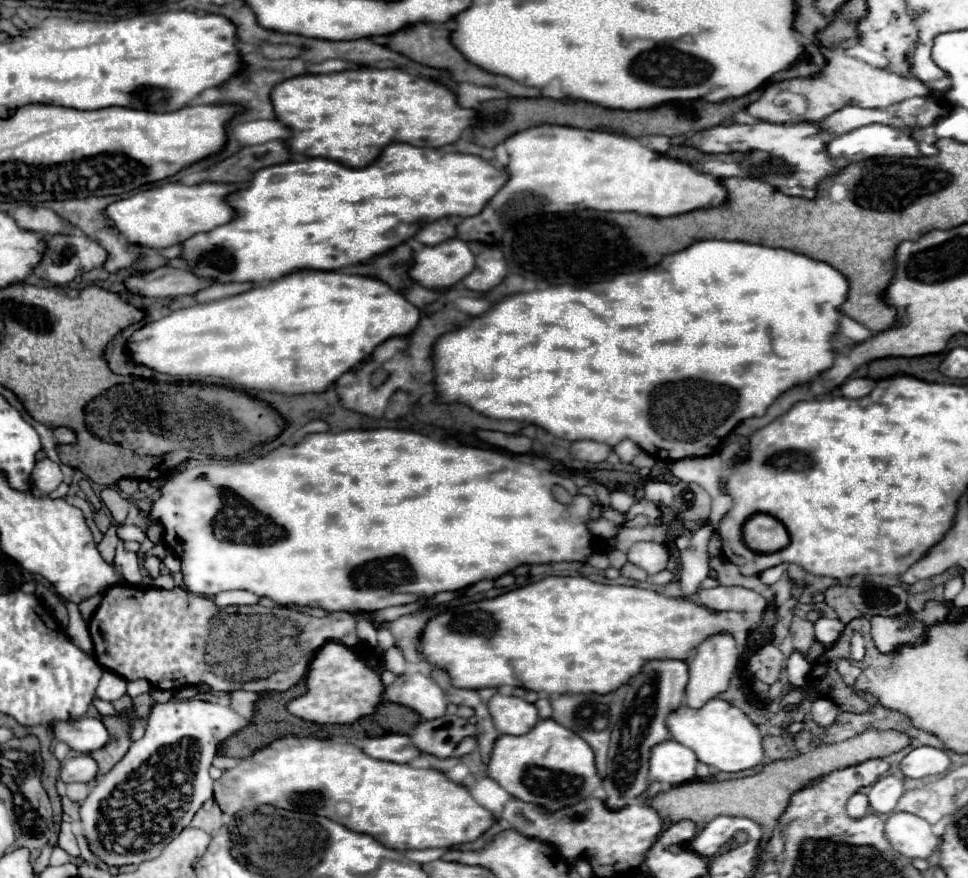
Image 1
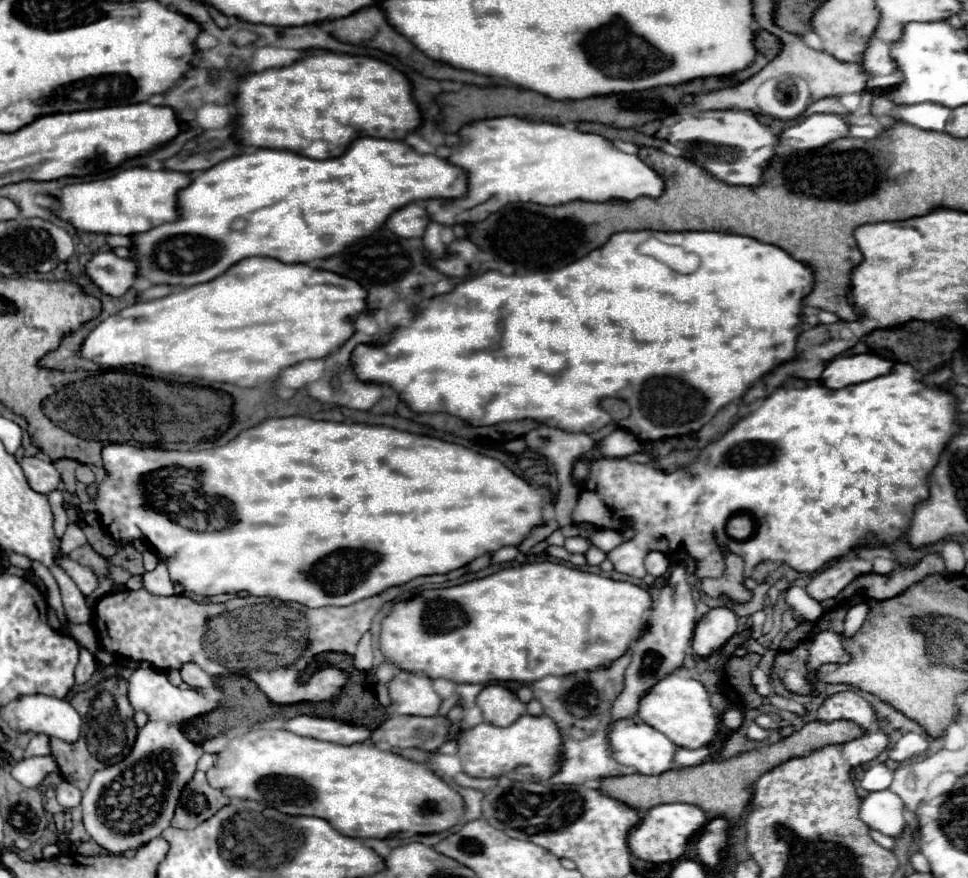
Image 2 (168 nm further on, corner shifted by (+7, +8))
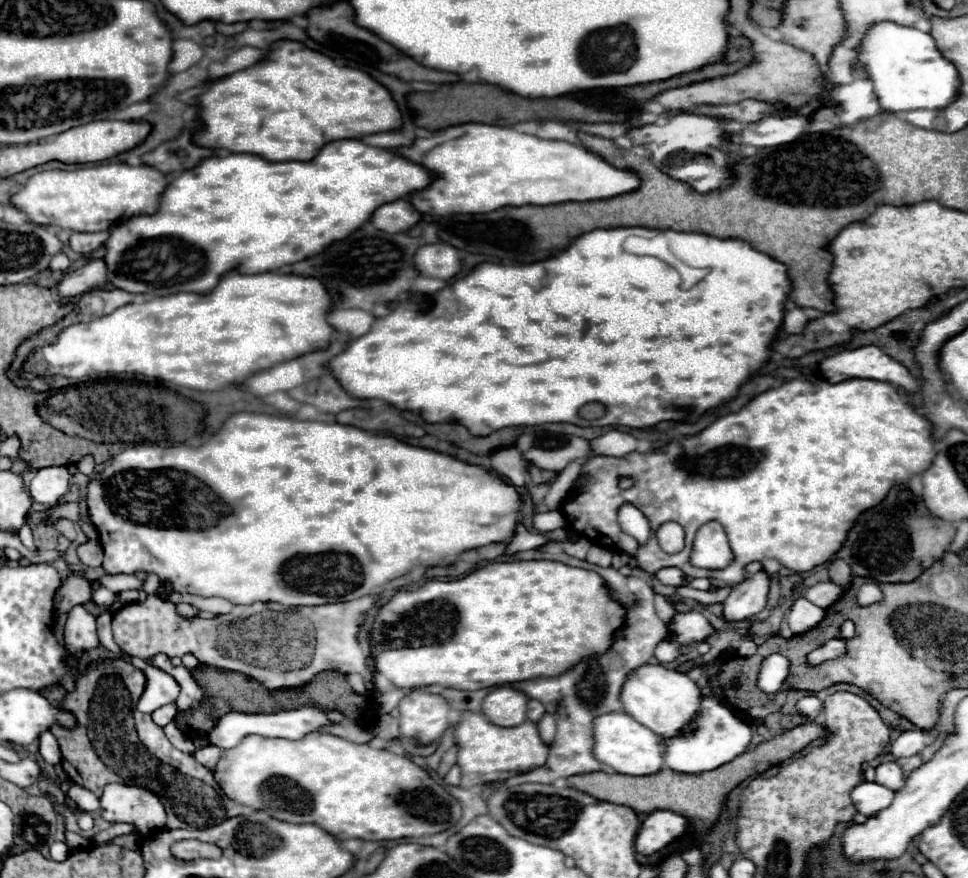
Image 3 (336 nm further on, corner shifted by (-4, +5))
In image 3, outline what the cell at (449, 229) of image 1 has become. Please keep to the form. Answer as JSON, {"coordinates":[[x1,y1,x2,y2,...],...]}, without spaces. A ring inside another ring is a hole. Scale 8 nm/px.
{"coordinates":[[398,199,394,203,386,203,380,209,376,209,372,223,388,233,396,233,396,231,410,231,414,225,418,225,422,221,422,213,416,211,412,207,412,203,408,203,406,199]]}

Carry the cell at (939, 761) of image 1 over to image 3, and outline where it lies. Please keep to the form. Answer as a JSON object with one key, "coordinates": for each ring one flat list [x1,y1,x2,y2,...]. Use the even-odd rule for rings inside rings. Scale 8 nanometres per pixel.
{"coordinates":[[920,729,916,731,906,731,902,733,890,747,892,755,898,759,898,757,912,757,912,755,918,755,922,753,922,749,926,747,926,739,924,739,924,733]]}

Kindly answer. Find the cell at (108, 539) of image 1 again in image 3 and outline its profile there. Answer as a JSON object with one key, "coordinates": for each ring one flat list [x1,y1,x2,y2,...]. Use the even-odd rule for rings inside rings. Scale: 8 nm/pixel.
{"coordinates":[[70,571,60,589,56,591,54,595,54,609,56,609,56,615,62,615,62,613,68,613,74,605,80,605,80,603,88,603,92,601,92,589,90,589,90,579,82,573,82,571]]}

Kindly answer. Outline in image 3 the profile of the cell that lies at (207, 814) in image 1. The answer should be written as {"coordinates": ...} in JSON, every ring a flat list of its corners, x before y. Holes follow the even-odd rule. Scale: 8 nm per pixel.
{"coordinates":[[108,659,108,661,100,661,100,663,92,663,90,667,88,667,88,671,86,673,82,673,78,679,76,679,76,689,72,691,72,693,68,693,66,695,66,699,64,699,64,703,62,703,62,709,66,709,66,711,72,711,74,715,76,715,76,719,78,719,78,731,84,727,86,729,86,737,88,737,88,741,90,741,90,745,92,745,92,749,94,749,94,753,96,753,96,757,98,759,92,759,92,757,86,757,86,755,82,755,84,751,80,751,80,735,76,735,76,731,66,731,66,729,62,729,62,727,58,727,58,725,54,725,50,731,52,731,52,735,58,739,58,743,60,743,60,751,62,751,62,769,66,771,66,775,68,775,68,779,72,781,72,783,76,783,76,785,80,785,80,787,86,787,86,789,90,789,96,797,100,797,102,795,102,789,104,789,104,785,106,783,126,783,126,785,140,785,140,787,146,787,146,789,152,789,160,799,162,799,162,803,164,803,164,807,166,807,166,813,168,813,168,829,176,829,176,827,180,827,180,821,184,823,184,825,188,825,188,827,194,827,194,829,206,829,206,827,212,827,212,825,218,825,218,823,222,823,224,819,228,819,228,817,238,817,238,815,250,815,254,809,252,807,244,807,244,805,240,805,240,803,236,803,236,801,232,801,232,799,228,799,222,791,220,791,220,787,218,787,218,783,216,783,216,779,214,779,214,775,212,775,212,771,208,771,206,767,202,767,196,759,194,759,194,755,186,755,186,753,182,753,182,751,178,751,168,739,166,739,166,735,164,735,164,731,162,731,162,727,158,727,156,723,152,723,152,719,150,719,150,715,144,715,144,713,140,713,138,709,136,709,136,703,138,703,138,699,140,699,140,695,142,695,142,691,144,691,144,683,146,683,146,679,144,679,144,675,142,675,142,671,138,671,136,667,132,667,132,663,128,663,126,659]]}

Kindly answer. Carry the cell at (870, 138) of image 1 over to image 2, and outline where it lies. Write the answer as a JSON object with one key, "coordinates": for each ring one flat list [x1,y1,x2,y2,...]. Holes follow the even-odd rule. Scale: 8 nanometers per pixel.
{"coordinates":[[811,114,803,122,787,126,779,134,779,144,795,150,809,150,809,148,821,148,829,144,829,140,837,140,841,136,849,136,849,126,841,116]]}

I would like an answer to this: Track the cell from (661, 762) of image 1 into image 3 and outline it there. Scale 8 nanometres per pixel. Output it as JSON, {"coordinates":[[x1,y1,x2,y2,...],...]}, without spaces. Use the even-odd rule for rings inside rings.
{"coordinates":[[616,711,606,713,594,721,594,755,598,761,602,761,606,767,614,769,616,773,626,775,654,775,664,765,664,739,650,731,648,727,636,723,628,713]]}

